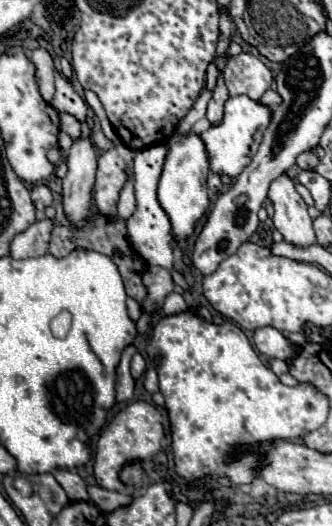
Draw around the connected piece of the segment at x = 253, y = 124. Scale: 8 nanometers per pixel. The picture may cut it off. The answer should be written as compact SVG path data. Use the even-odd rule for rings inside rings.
M234 96L226 100L222 122L216 126L216 136L210 146L210 160L212 158L216 160L216 174L220 176L226 174L230 178L236 178L242 172L242 168L250 164L248 152L250 152L252 136L254 132L264 132L264 128L268 128L268 120L270 120L270 108L260 106L248 96Z

